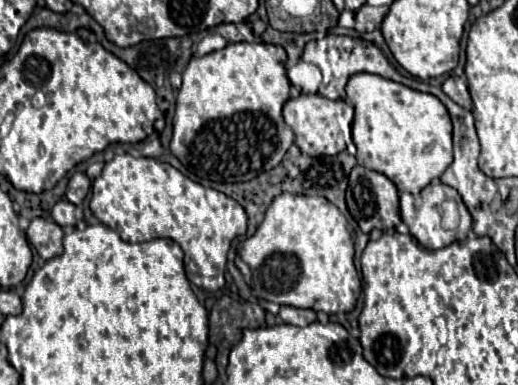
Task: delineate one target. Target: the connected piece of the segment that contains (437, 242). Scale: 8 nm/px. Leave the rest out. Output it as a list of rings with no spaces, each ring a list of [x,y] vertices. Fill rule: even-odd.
[[[440,181],[428,185],[418,197],[410,195],[410,193],[402,193],[400,195],[400,217],[402,221],[410,227],[410,233],[412,237],[418,239],[420,245],[424,245],[426,249],[442,249],[454,241],[462,241],[468,237],[468,233],[472,231],[472,217],[470,217],[470,211],[466,209],[460,193],[454,189],[454,187],[448,187],[448,185],[442,185]],[[446,199],[454,199],[458,203],[458,209],[460,209],[460,225],[450,231],[450,229],[444,229],[442,227],[442,213],[440,213],[440,205],[446,201]]]

